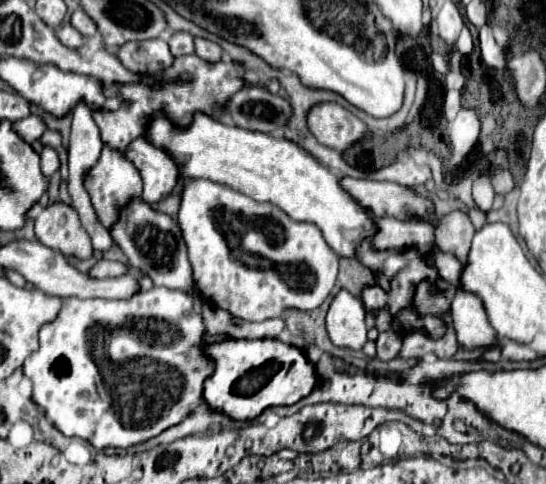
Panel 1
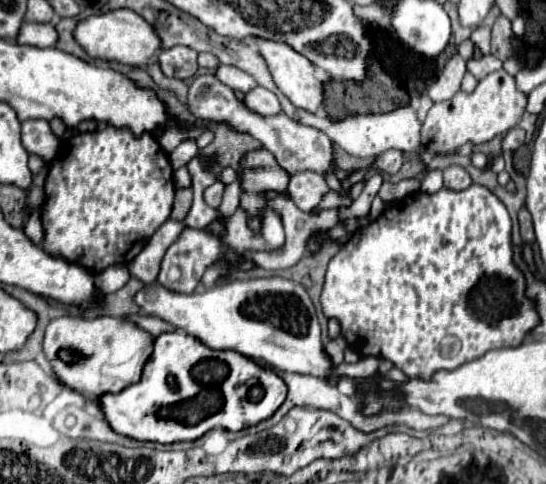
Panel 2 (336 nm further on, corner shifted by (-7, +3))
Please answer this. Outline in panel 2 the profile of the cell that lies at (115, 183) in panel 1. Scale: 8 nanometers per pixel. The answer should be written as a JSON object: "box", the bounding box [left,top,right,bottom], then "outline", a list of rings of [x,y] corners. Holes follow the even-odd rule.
{"box":[42,126,174,274],"outline":[[[106,126],[68,138],[60,144],[46,178],[46,202],[42,206],[46,238],[42,248],[96,274],[112,264],[128,264],[146,246],[146,240],[170,218],[174,202],[172,174],[174,170],[168,156],[150,134],[134,138],[128,128],[116,130]]]}

